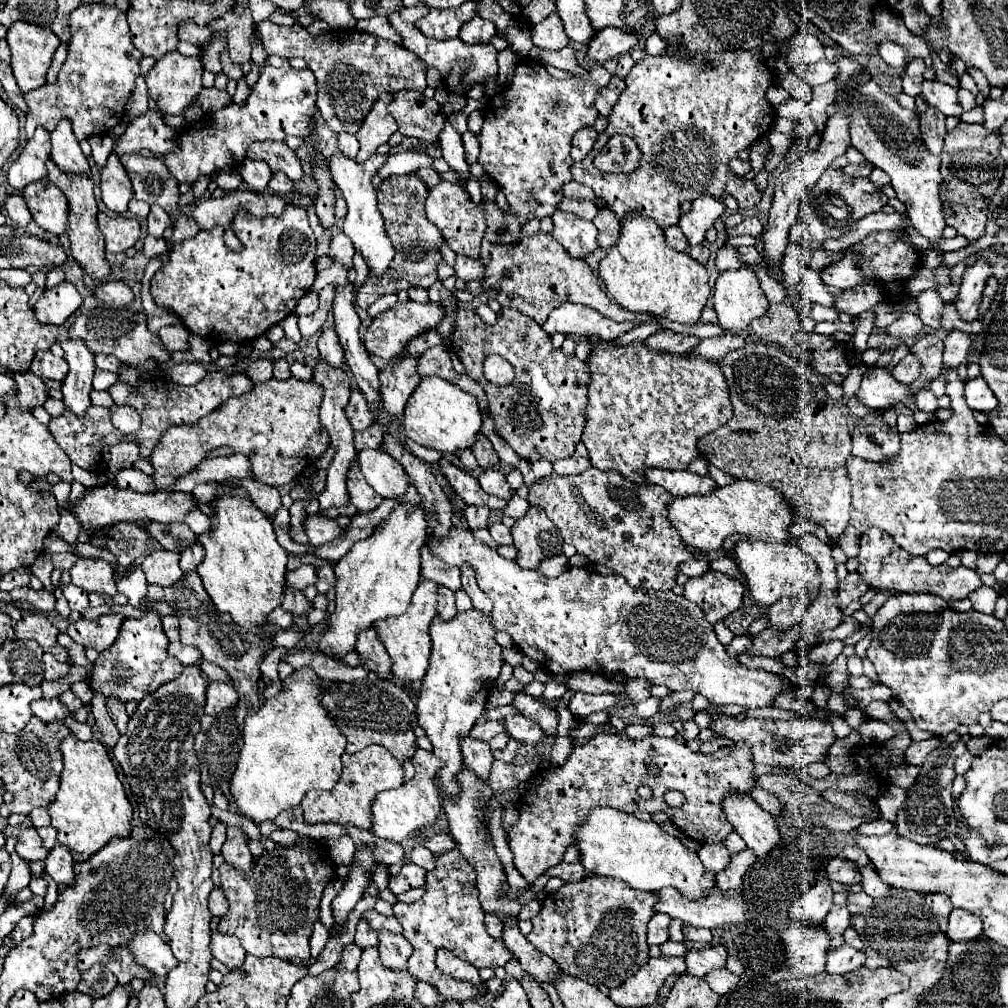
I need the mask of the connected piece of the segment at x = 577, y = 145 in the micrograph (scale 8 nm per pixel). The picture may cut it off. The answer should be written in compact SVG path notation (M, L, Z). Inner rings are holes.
M587 127L587 129L581 129L573 135L573 147L571 147L571 157L573 161L581 161L595 145L597 141L597 133L593 131L593 127Z

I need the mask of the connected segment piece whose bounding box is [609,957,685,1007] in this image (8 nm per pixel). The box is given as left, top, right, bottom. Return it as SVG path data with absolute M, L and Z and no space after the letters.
M657 957L649 959L637 975L623 985L609 989L609 999L619 1007L643 1007L657 999L657 991L663 987L669 975L685 973L683 957Z

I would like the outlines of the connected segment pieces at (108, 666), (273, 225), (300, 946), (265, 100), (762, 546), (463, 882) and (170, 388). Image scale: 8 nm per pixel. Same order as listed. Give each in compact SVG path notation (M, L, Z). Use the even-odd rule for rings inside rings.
M143 597L139 609L145 615L141 619L125 619L115 643L99 655L91 677L93 691L101 691L105 697L115 695L121 701L129 701L129 699L137 701L143 695L155 691L155 687L175 679L183 671L183 665L167 653L169 639L163 633L159 615L151 609L153 605L155 601Z
M289 203L279 217L273 217L273 215L255 217L241 209L233 217L231 229L243 243L243 251L235 253L225 247L223 227L199 231L193 239L187 239L173 247L171 259L163 267L163 273L157 273L151 283L151 295L157 301L157 305L173 309L191 333L211 343L221 343L221 341L247 343L263 335L269 327L285 319L295 309L295 303L309 291L315 279L317 243L315 243L315 235L309 225L305 207Z
M269 839L249 841L251 853L257 857L257 865L251 879L243 879L243 875L239 875L239 871L235 871L231 865L219 867L221 887L229 901L229 913L221 919L219 931L235 935L241 941L243 949L251 955L267 953L283 961L307 961L311 957L309 939L319 913L321 893L335 875L335 869L325 857L327 853L323 851L323 847L315 841L311 841L311 845L295 847L281 845L279 851L267 853L275 847L277 845Z
M265 65L245 103L229 103L219 111L205 113L181 133L177 151L165 155L163 161L179 183L193 183L199 175L213 175L225 167L237 167L247 157L249 145L255 141L283 141L289 135L309 135L309 117L317 111L315 99L317 85L315 75L309 69L297 71L291 65L281 69Z
M737 541L733 547L733 559L749 583L751 595L763 605L773 605L777 599L789 595L809 595L813 601L821 587L815 561L797 543Z
M453 849L445 855L437 855L437 865L427 873L425 895L415 903L397 903L393 907L395 917L403 925L403 937L413 945L413 955L409 959L409 973L419 981L427 981L437 985L445 999L465 1001L476 999L477 988L467 982L455 981L435 967L435 951L437 947L445 947L455 953L459 959L469 961L475 967L499 967L511 959L511 953L503 947L503 943L487 933L485 927L485 911L479 903L477 887L475 887L475 871L463 861L463 855Z
M207 371L207 375L197 383L197 385L177 385L171 379L165 377L149 377L141 379L137 385L125 385L125 383L115 383L109 387L109 393L115 401L117 407L129 405L141 415L141 429L133 435L135 441L141 445L141 457L149 457L151 449L155 443L161 439L167 427L171 425L193 425L199 417L205 417L213 413L217 407L221 407L227 399L239 397L243 393L249 393L255 387L251 377L245 371L237 373L221 373L221 371Z

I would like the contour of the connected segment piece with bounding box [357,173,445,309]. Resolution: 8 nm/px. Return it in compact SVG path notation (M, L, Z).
M417 173L391 175L383 179L383 185L377 193L377 201L379 201L379 211L385 219L385 233L395 247L395 257L389 269L381 277L371 275L357 289L357 305L361 309L367 309L381 295L399 293L401 289L411 289L411 287L427 289L437 281L437 265L443 261L441 247L445 245L445 237L433 223L427 221L423 213L423 203L427 195L429 195L429 189Z

